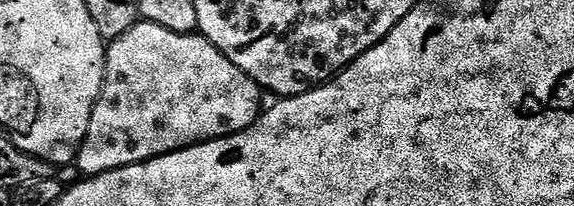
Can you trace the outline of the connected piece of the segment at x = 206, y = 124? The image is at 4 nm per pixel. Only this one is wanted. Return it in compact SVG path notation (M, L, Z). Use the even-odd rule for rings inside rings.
M139 20L128 32L124 32L124 36L115 38L109 43L106 51L106 79L102 85L98 102L94 106L92 120L88 124L88 136L78 150L77 166L82 170L83 175L86 176L103 174L116 168L124 168L132 164L147 162L153 158L159 158L165 154L171 154L172 152L183 150L189 146L195 146L201 142L211 142L217 138L227 138L236 132L244 132L253 122L258 121L258 116L264 109L262 97L264 97L264 94L258 83L250 79L244 72L240 72L240 68L236 68L236 64L232 64L232 60L228 60L228 56L224 56L201 34L197 32L192 34L168 32L168 28L160 28L160 24L152 24L145 20Z

